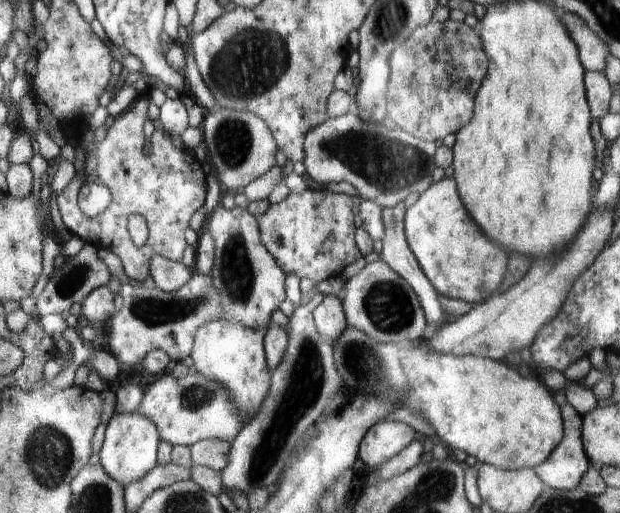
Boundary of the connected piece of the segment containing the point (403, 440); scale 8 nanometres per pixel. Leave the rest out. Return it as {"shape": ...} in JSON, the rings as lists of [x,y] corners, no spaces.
{"shape":[[[382,420],[365,434],[361,442],[361,457],[370,467],[386,464],[414,439],[412,427],[401,421]]]}

